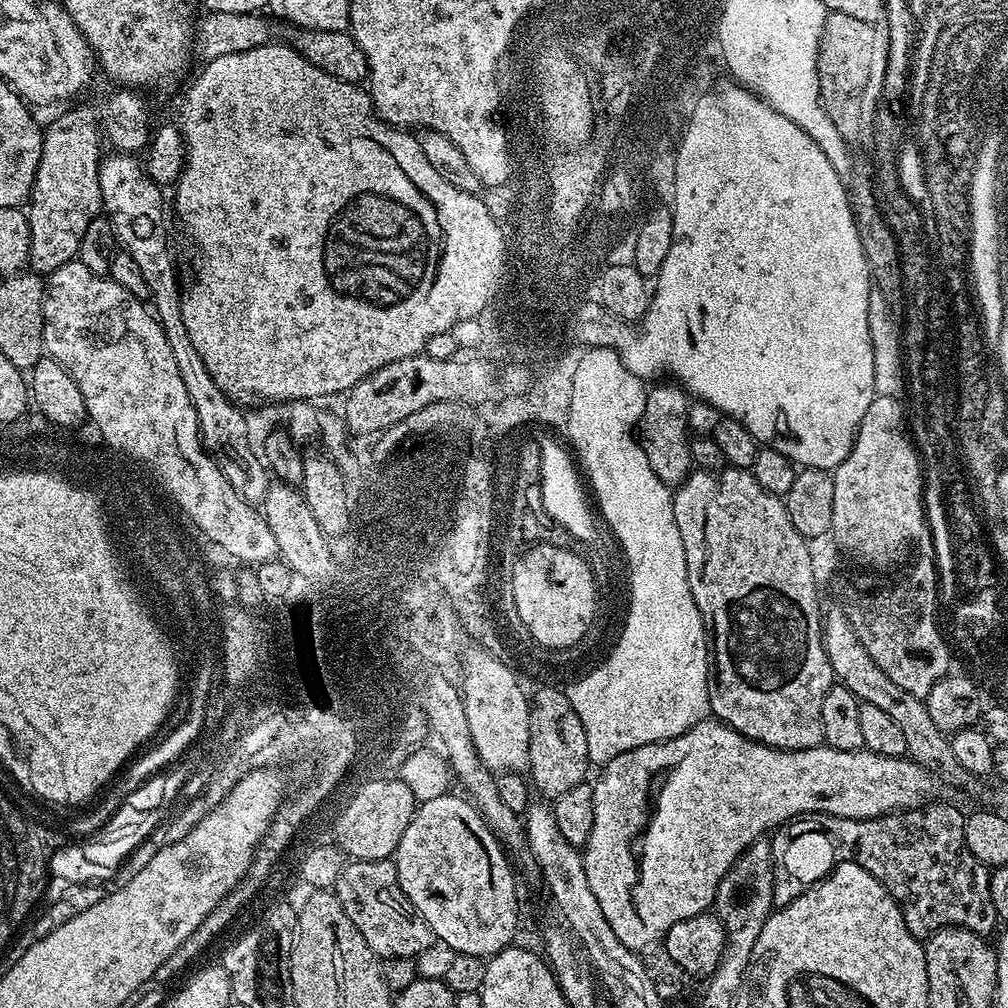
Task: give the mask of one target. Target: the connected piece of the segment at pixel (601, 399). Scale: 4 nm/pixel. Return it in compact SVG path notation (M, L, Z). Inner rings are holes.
M614 358L614 370L600 370L600 386L592 386L590 416L580 422L576 420L576 410L572 407L574 450L579 463L584 463L588 471L588 480L592 483L588 484L594 501L604 506L608 519L624 540L635 576L635 607L619 652L611 656L601 671L584 680L584 686L577 684L578 688L586 688L576 690L576 709L578 718L582 718L582 730L586 730L588 759L597 766L610 763L626 750L674 738L699 724L710 712L710 640L688 585L686 550L682 546L682 534L678 534L678 522L674 522L674 492L662 482L662 478L658 478L658 474L654 474L654 470L650 470L650 462L634 435L647 397L645 381L626 370L620 358Z

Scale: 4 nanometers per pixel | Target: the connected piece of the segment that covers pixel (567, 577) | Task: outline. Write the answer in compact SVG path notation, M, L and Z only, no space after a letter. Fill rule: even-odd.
M536 544L519 557L513 568L513 596L517 615L528 621L528 627L546 644L569 644L576 640L592 615L591 580L583 563L568 556L565 548L553 544Z

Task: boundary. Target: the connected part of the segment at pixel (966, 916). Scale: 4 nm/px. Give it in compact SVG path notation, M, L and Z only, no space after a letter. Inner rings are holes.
M929 802L919 808L876 817L870 824L872 844L860 841L854 859L857 864L870 870L870 874L874 874L874 878L878 878L878 882L882 882L882 886L886 886L886 890L895 898L910 934L927 938L943 928L969 928L979 936L991 937L991 932L997 931L998 917L994 902L990 902L990 869L978 862L978 858L974 858L966 846L965 813L960 813L952 804L936 803Z

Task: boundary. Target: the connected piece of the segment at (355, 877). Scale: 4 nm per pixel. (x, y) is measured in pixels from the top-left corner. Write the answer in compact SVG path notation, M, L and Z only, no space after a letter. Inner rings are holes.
M391 859L352 860L345 863L334 891L338 902L342 902L342 910L346 910L346 918L358 926L358 934L366 938L370 950L377 957L384 960L415 958L431 944L437 943L428 923L418 914L410 898L406 898L396 877L396 865Z

